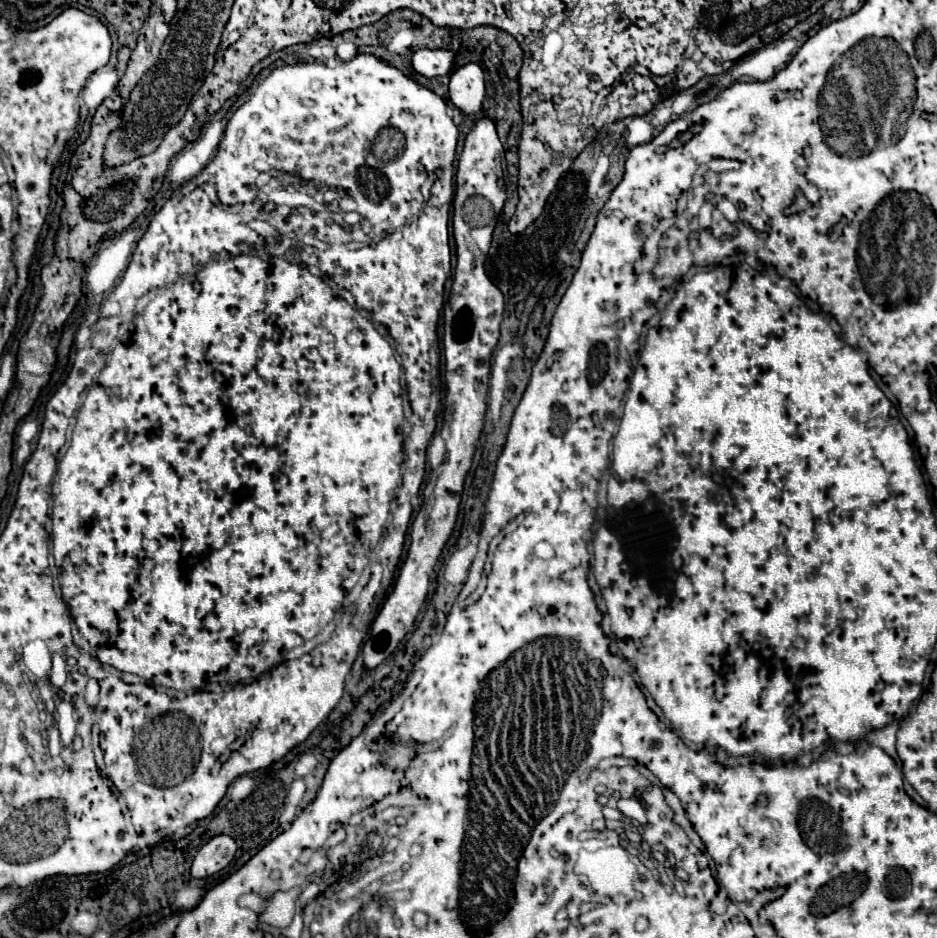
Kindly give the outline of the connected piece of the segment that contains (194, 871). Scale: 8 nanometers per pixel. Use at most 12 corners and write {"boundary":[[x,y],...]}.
{"boundary":[[216,836],[204,844],[190,868],[208,878],[230,864],[236,842]]}

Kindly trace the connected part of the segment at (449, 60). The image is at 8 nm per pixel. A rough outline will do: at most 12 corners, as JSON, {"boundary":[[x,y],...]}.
{"boundary":[[420,48],[412,66],[426,78],[450,74],[454,52]]}

